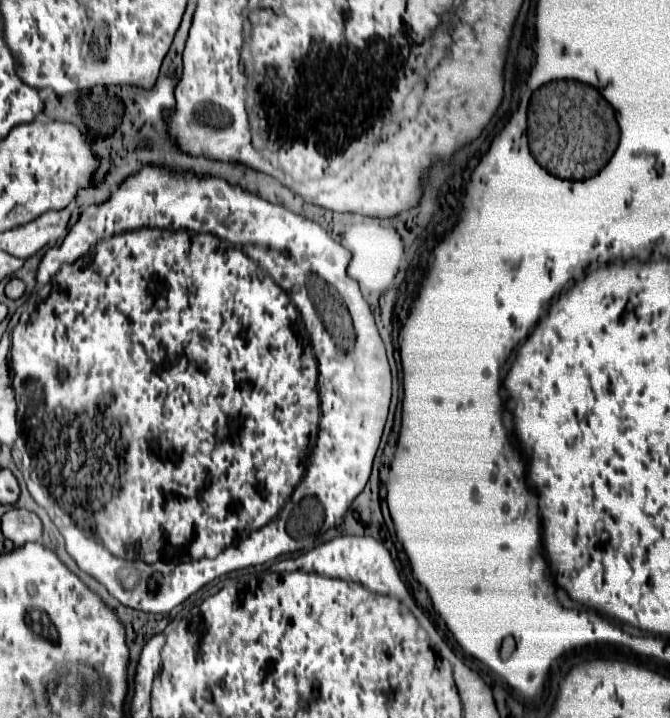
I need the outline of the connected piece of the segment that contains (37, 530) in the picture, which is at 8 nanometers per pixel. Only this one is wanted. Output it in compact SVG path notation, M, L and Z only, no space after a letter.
M11 509L1 519L1 529L7 539L15 545L25 545L29 541L39 541L43 535L41 519L25 509Z

